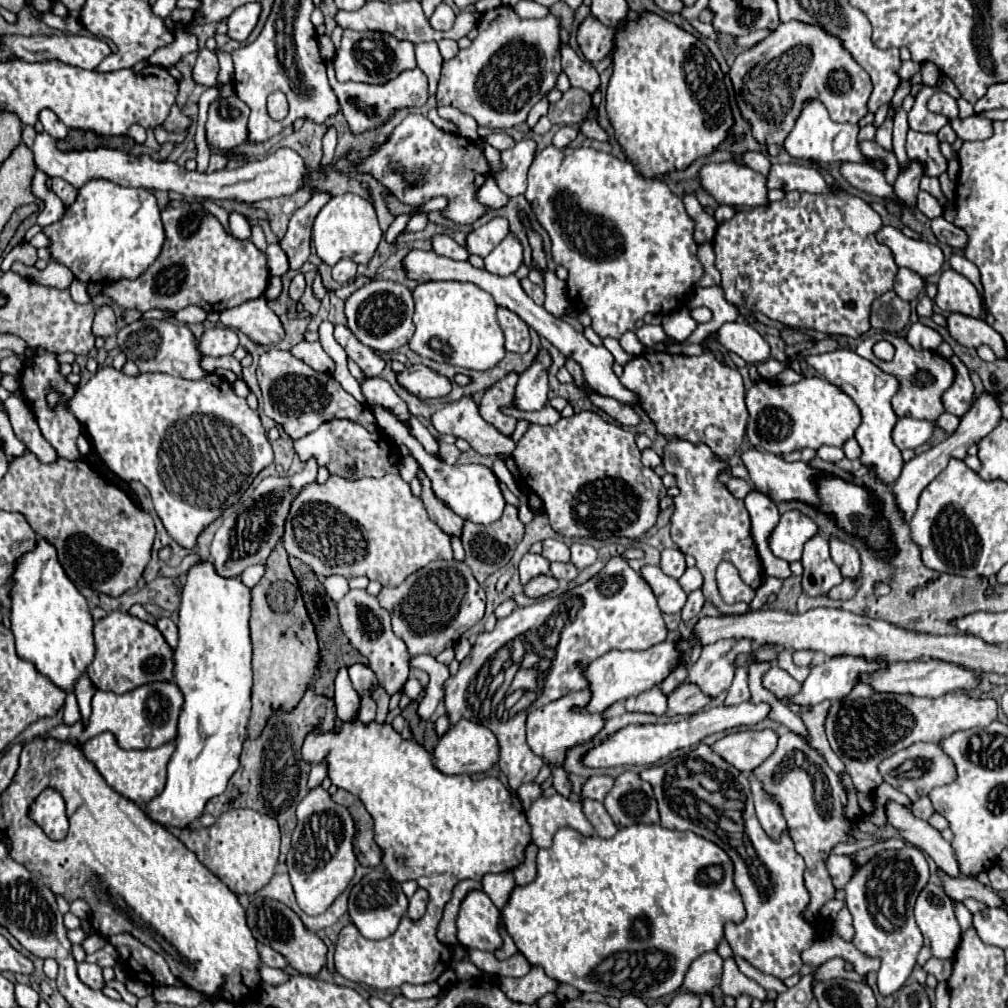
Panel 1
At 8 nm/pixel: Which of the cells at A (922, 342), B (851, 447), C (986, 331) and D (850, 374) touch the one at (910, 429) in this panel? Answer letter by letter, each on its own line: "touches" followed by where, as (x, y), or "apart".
A: apart
B: apart
C: apart
D: touches (891, 437)

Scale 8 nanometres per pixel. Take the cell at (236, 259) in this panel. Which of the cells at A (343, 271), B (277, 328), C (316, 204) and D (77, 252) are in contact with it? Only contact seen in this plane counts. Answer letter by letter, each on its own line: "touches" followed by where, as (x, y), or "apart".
A: apart
B: touches (241, 303)
C: apart
D: touches (152, 262)

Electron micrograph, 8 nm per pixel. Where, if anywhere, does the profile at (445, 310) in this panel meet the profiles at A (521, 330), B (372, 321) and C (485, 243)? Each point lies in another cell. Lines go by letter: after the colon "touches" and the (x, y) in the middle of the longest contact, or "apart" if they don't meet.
A: touches (501, 329)
B: touches (412, 317)
C: apart

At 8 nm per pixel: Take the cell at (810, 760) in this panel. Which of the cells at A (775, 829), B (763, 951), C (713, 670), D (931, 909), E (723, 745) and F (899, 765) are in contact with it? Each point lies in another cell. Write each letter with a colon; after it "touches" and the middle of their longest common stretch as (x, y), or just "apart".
A: touches (772, 799)
B: touches (802, 881)
C: apart
D: apart
E: touches (769, 755)
F: apart

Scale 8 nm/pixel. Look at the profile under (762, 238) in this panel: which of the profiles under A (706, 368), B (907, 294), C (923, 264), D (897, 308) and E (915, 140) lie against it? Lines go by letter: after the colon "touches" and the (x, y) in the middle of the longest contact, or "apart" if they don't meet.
A: apart
B: touches (895, 278)
C: touches (886, 246)
D: touches (871, 305)
E: apart

